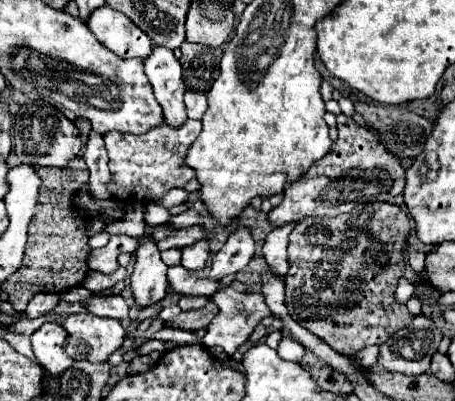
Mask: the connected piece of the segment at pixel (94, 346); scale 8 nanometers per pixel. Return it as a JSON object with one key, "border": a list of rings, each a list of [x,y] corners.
{"border":[[[91,313],[71,315],[63,321],[63,327],[69,333],[65,351],[75,361],[105,363],[107,357],[125,341],[125,329],[121,321],[93,317]]]}

